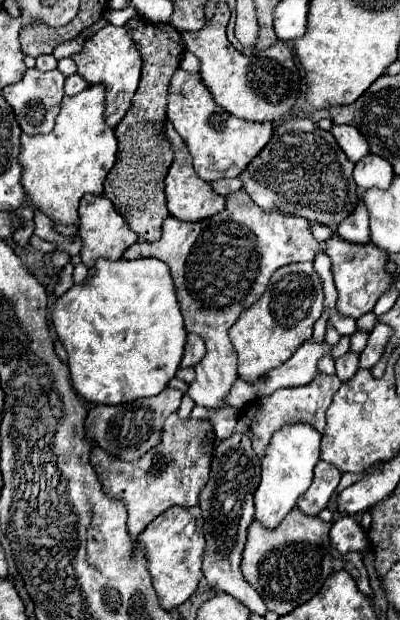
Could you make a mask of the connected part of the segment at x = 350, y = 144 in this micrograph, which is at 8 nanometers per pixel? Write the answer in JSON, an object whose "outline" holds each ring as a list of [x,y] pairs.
{"outline":[[[335,124],[331,134],[335,136],[337,144],[341,146],[341,150],[347,154],[347,158],[355,164],[363,154],[369,152],[367,140],[363,138],[363,134],[359,132],[359,128],[349,126],[349,124]]]}

